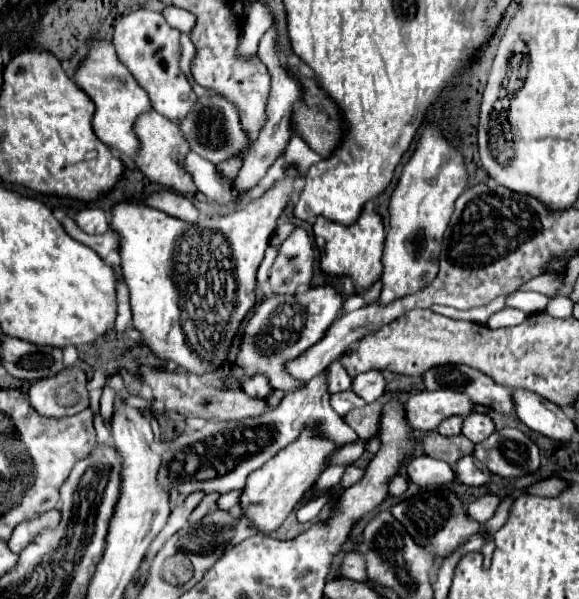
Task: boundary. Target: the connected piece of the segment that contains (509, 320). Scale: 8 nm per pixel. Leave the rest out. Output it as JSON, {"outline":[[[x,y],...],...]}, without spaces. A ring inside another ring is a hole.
{"outline":[[[504,308],[496,314],[492,314],[488,318],[488,326],[490,328],[504,328],[504,326],[516,326],[516,324],[522,324],[526,318],[526,314],[522,310],[516,310],[516,308]]]}

